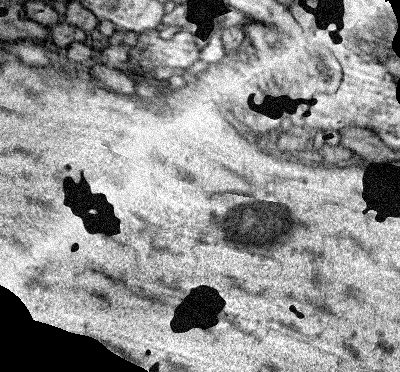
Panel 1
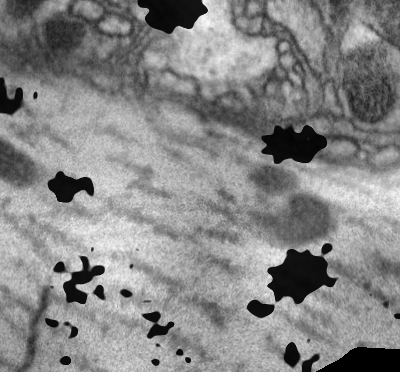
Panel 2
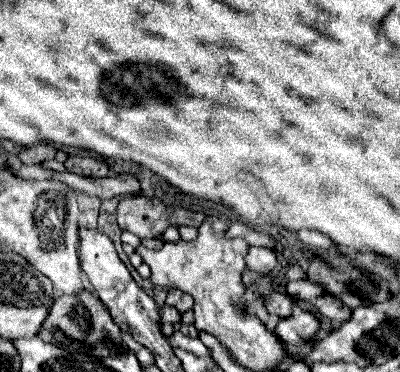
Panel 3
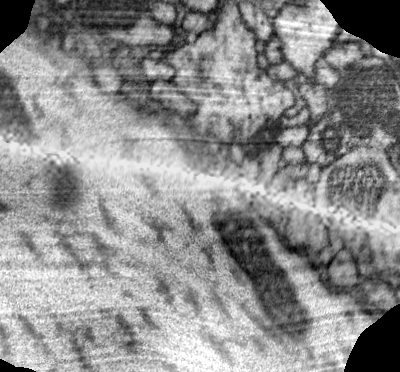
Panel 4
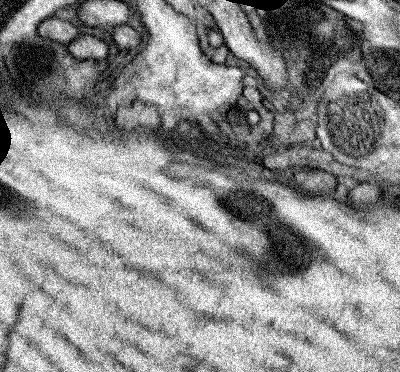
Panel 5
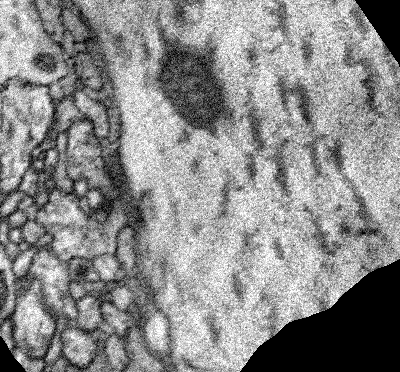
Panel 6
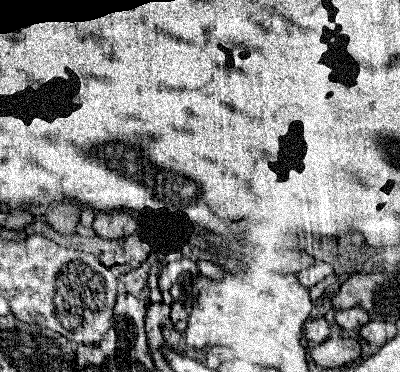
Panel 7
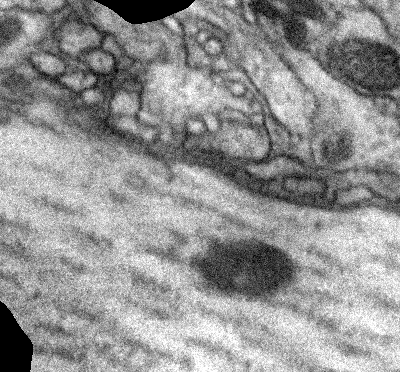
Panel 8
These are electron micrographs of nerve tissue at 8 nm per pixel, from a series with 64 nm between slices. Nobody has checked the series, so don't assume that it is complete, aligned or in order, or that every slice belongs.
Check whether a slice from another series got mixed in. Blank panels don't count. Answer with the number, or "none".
none

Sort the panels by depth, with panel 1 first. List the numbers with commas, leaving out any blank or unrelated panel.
1, 6, 8, 3, 2, 5, 7, 4

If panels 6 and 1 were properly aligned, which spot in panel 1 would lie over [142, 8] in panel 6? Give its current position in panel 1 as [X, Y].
[351, 225]

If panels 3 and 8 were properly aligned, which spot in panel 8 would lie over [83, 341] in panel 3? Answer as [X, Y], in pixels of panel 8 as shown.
[294, 14]

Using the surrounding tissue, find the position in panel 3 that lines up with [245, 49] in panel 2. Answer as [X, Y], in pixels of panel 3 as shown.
[183, 273]

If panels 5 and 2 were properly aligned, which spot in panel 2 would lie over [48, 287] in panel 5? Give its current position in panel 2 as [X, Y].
[73, 265]

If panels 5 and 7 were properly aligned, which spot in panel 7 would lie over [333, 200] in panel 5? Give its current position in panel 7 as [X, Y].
[93, 211]

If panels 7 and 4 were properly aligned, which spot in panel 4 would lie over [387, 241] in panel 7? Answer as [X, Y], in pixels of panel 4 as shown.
[83, 54]

